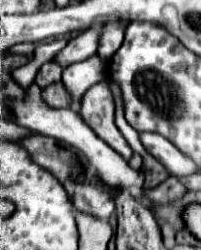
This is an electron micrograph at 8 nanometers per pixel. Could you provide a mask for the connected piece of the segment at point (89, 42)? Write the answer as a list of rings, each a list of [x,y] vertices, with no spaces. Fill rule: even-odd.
[[[94,27],[82,31],[78,37],[70,39],[68,45],[62,51],[58,51],[52,61],[58,63],[60,67],[68,67],[72,63],[78,63],[78,61],[84,61],[84,59],[96,55],[98,37],[100,37],[100,31]]]

